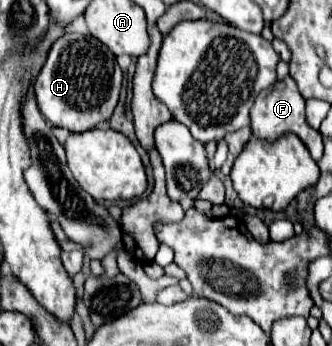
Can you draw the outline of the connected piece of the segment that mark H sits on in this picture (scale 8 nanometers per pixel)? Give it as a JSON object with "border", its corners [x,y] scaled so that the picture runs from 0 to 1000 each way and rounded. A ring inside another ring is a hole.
{"border":[[[199,92],[157,127],[145,173],[102,237],[102,277],[127,335],[163,364],[205,370],[211,382],[259,382],[337,335],[361,249],[367,202],[349,162],[283,104]]]}

